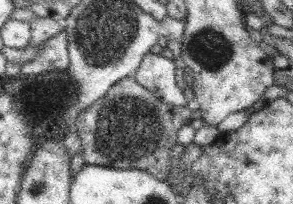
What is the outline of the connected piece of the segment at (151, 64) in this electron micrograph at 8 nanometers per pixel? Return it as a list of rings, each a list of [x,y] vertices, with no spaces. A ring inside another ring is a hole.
[[[149,54],[142,59],[133,78],[162,103],[181,107],[186,105],[186,99],[176,86],[174,69],[176,69],[174,61],[159,54]]]

